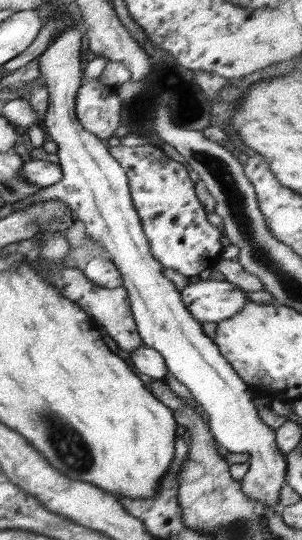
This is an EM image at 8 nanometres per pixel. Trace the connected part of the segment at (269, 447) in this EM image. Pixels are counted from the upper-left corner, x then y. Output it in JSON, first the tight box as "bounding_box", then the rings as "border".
{"bounding_box":[17,26,286,509],"border":[[[71,26],[63,30],[47,48],[42,52],[39,59],[40,78],[48,90],[49,108],[43,120],[45,130],[49,138],[58,145],[57,158],[63,176],[59,182],[51,186],[42,187],[39,195],[25,198],[25,202],[17,208],[27,208],[31,203],[37,201],[47,201],[51,198],[57,198],[65,201],[71,211],[74,212],[76,220],[82,220],[85,223],[85,234],[100,245],[103,253],[107,255],[115,265],[119,273],[122,274],[122,287],[127,290],[129,296],[133,319],[136,322],[137,334],[140,335],[144,346],[154,349],[162,354],[168,371],[181,382],[189,392],[192,398],[198,403],[198,410],[209,421],[210,433],[219,446],[227,448],[231,452],[248,452],[252,458],[248,460],[249,470],[240,481],[241,491],[255,499],[259,508],[273,507],[279,509],[279,489],[283,487],[286,480],[286,457],[279,450],[276,444],[276,432],[273,428],[261,421],[257,406],[255,406],[255,392],[241,377],[235,372],[235,369],[229,364],[228,360],[219,351],[211,338],[208,338],[203,330],[202,324],[193,319],[189,310],[183,304],[180,292],[176,290],[173,283],[164,277],[164,268],[160,262],[157,262],[151,254],[149,242],[145,238],[143,226],[135,206],[132,203],[132,196],[128,187],[128,178],[125,170],[121,168],[117,159],[109,154],[109,146],[106,141],[87,132],[81,123],[75,118],[75,93],[79,89],[83,68],[81,65],[81,32],[78,26]]]}

